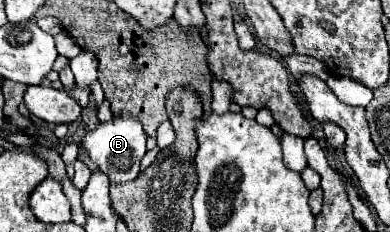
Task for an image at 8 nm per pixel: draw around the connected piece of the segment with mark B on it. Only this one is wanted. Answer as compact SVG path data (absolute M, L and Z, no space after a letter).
M112 116L108 122L100 122L94 130L90 130L82 142L88 156L94 164L110 176L110 182L132 182L140 174L140 160L146 154L146 134L142 124L136 118L116 118Z

